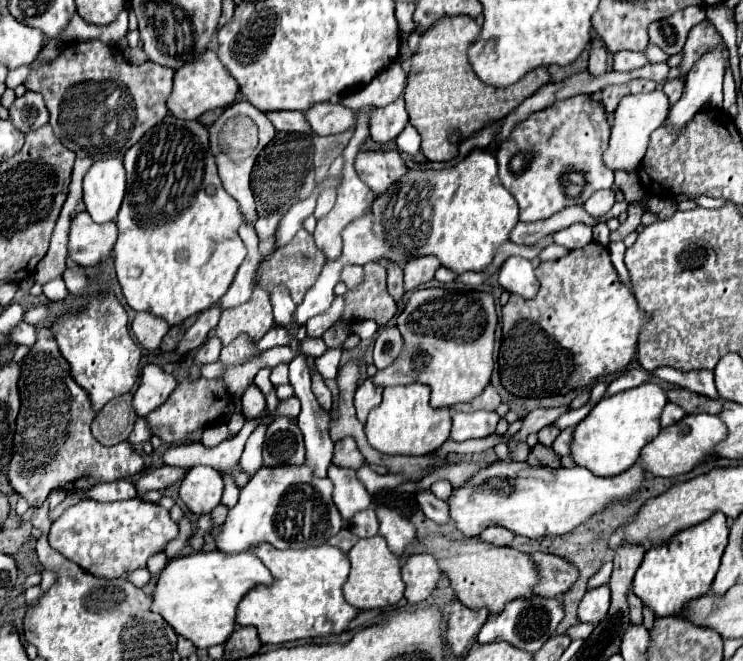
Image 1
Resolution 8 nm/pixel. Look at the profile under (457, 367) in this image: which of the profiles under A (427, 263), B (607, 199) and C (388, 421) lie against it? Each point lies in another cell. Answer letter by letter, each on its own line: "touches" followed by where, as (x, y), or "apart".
A: touches (413, 289)
B: apart
C: touches (421, 383)

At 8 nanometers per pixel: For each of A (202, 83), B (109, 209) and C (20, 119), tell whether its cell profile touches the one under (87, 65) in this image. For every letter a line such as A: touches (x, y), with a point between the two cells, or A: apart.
A: touches (170, 92)
B: touches (109, 157)
C: touches (44, 102)

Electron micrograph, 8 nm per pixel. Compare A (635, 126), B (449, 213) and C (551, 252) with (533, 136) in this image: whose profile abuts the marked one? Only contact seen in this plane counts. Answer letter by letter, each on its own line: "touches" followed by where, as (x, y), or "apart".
A: touches (607, 147)
B: touches (505, 187)
C: apart

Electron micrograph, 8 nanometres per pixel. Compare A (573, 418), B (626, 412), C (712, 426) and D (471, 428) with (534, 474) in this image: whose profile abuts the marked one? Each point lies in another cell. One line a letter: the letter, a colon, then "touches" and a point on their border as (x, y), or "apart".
A: apart
B: touches (605, 476)
C: touches (644, 466)
D: apart

